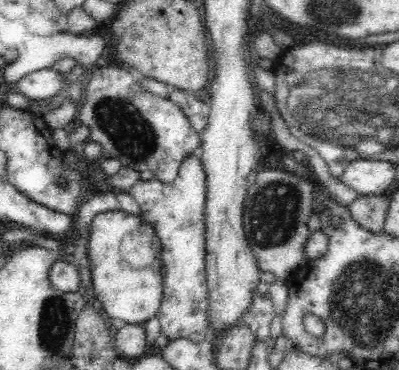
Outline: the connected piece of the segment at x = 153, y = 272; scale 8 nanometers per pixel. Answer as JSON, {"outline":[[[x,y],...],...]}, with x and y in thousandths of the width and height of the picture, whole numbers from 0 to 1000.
{"outline":[[[286,568],[238,581],[218,622],[213,714],[233,770],[223,795],[253,814],[273,857],[358,878],[393,846],[409,803],[406,662],[383,611],[351,581]]]}

